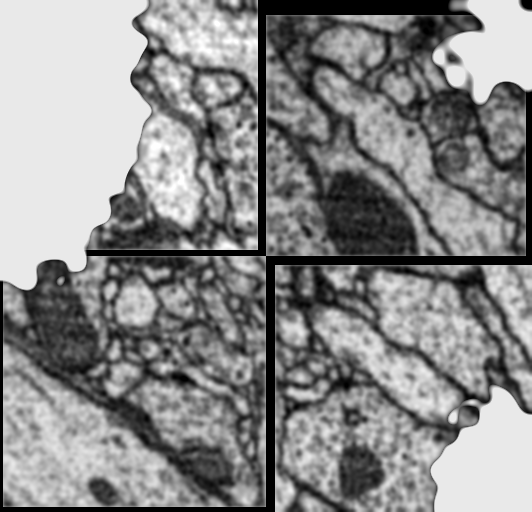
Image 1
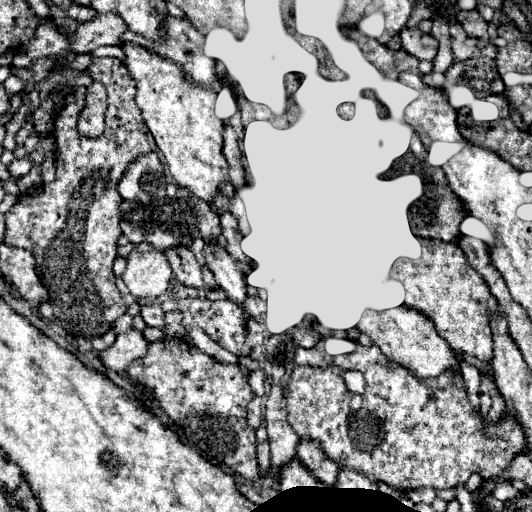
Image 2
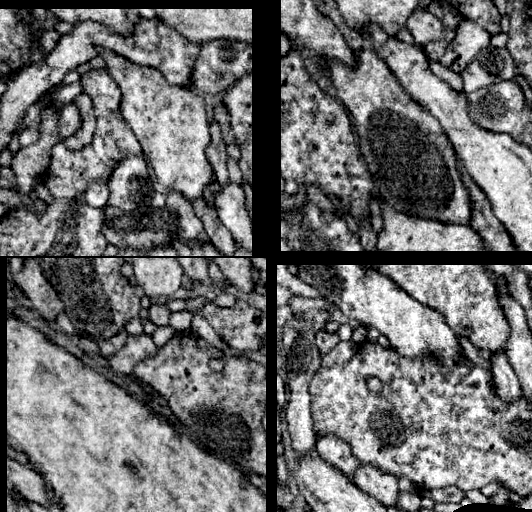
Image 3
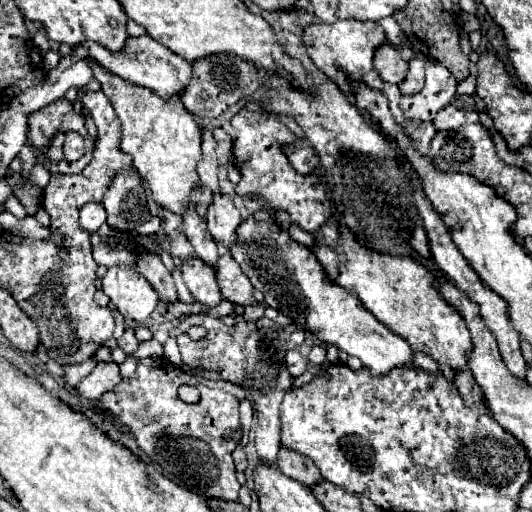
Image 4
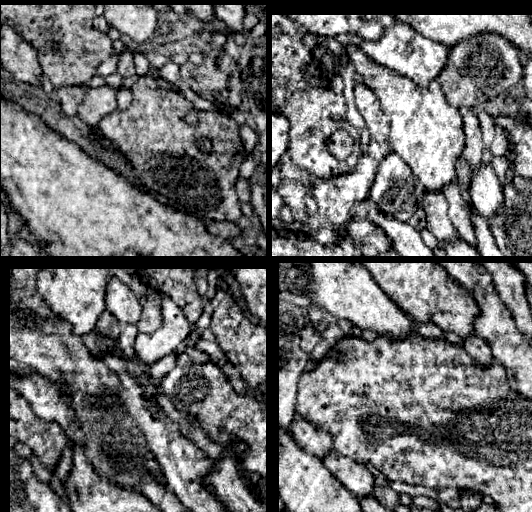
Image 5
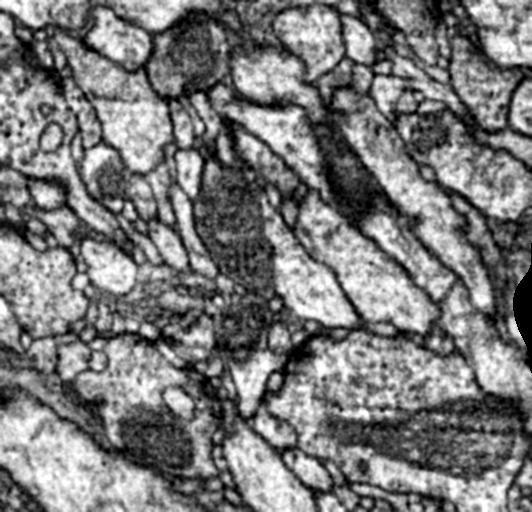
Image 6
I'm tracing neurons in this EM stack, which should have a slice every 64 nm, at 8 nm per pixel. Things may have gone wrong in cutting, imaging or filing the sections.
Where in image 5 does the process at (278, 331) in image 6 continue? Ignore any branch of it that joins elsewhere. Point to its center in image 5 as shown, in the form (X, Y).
(309, 339)

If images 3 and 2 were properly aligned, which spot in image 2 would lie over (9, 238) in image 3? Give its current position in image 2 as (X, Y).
(19, 223)

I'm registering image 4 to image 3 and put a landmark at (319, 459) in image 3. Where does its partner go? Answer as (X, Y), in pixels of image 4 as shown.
(285, 483)

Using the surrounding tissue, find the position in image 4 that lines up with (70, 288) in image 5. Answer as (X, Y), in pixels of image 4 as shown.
(335, 47)

